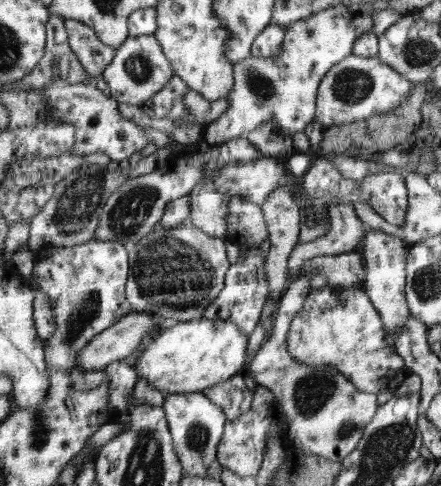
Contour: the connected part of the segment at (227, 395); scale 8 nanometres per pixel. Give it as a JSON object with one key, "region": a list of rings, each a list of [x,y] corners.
{"region":[[[244,373],[235,375],[225,383],[219,383],[202,393],[224,410],[228,422],[248,412],[254,396],[246,387]]]}

